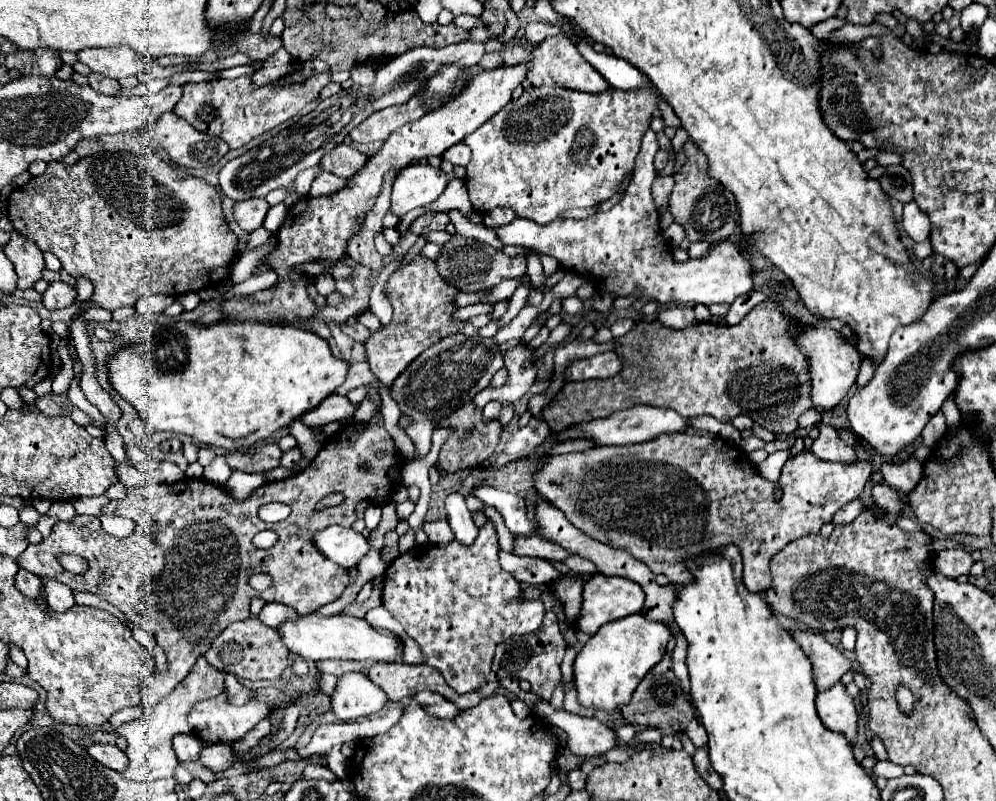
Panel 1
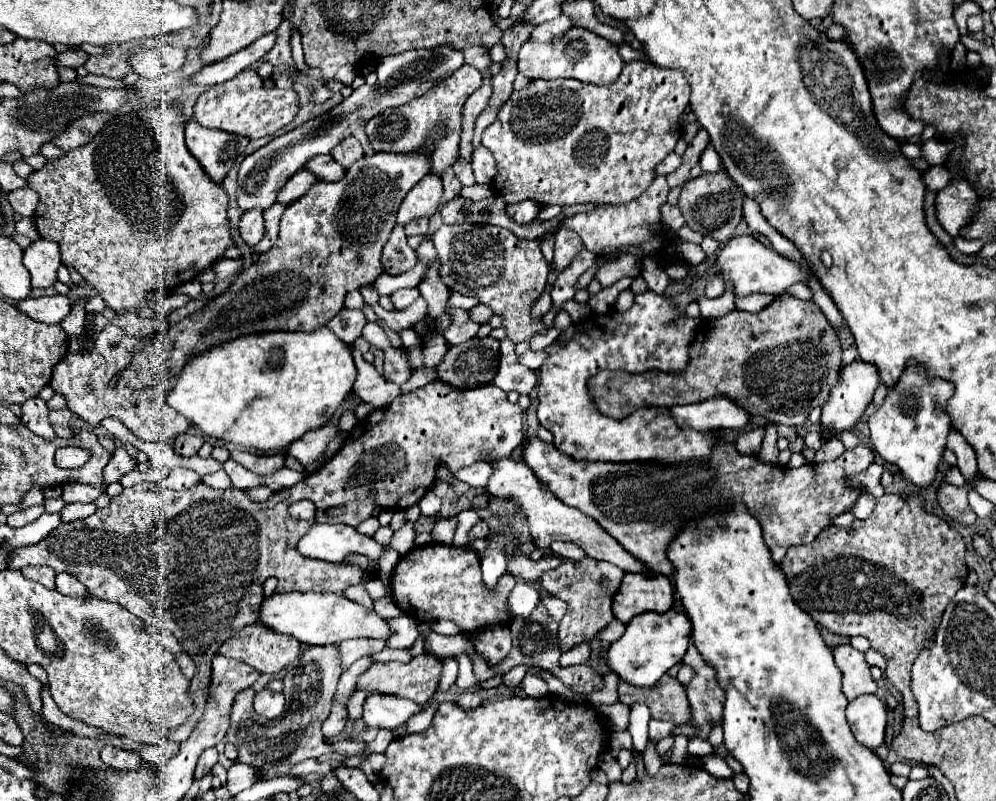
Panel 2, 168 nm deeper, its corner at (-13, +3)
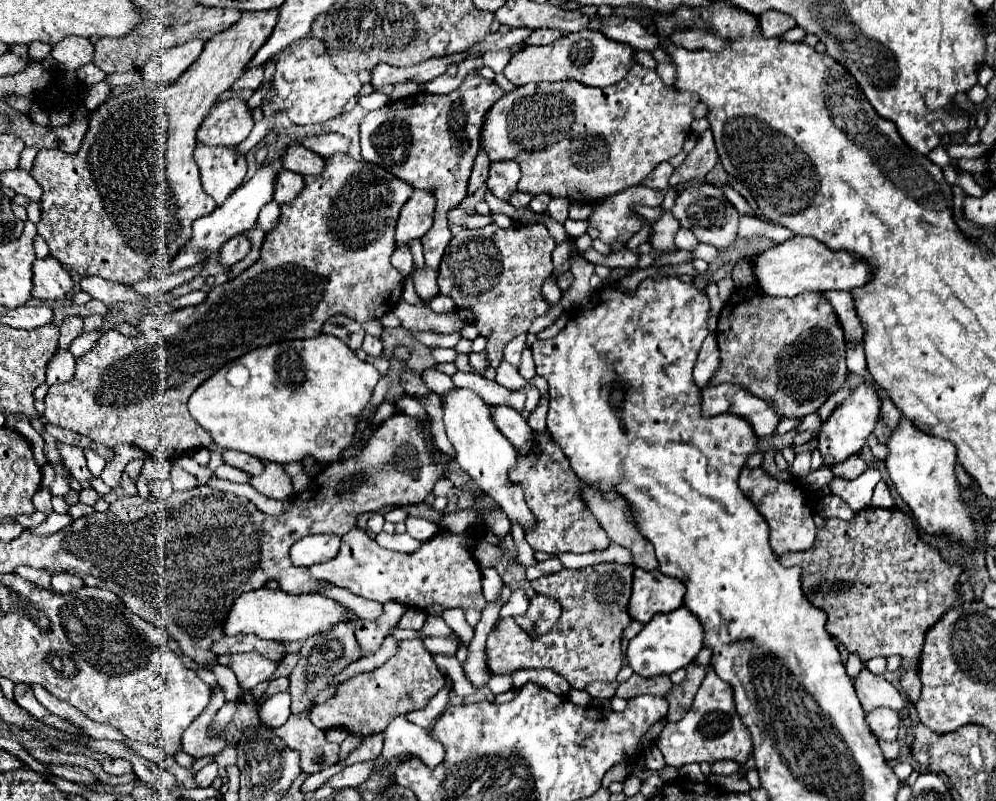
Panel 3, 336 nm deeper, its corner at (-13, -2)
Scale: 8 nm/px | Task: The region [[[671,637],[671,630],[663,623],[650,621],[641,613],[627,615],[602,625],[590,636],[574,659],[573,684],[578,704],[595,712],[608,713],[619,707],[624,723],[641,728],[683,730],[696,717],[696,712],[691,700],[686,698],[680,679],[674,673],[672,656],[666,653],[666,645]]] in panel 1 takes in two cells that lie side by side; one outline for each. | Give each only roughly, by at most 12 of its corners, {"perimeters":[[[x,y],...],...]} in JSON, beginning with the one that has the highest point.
{"perimeters":[[[641,613],[605,623],[574,659],[578,704],[614,711],[666,653]],[[672,656],[621,707],[624,723],[683,730],[696,717]]]}

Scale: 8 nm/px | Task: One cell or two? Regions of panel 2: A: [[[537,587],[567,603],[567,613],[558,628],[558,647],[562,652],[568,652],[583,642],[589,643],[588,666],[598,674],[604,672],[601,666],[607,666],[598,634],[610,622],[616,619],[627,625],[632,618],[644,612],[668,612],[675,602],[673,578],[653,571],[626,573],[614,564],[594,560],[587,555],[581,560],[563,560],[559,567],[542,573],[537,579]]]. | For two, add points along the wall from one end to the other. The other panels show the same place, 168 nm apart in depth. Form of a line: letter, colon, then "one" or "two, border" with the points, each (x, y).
A: two, border (626, 573), (622, 577), (612, 599), (611, 608), (614, 618)

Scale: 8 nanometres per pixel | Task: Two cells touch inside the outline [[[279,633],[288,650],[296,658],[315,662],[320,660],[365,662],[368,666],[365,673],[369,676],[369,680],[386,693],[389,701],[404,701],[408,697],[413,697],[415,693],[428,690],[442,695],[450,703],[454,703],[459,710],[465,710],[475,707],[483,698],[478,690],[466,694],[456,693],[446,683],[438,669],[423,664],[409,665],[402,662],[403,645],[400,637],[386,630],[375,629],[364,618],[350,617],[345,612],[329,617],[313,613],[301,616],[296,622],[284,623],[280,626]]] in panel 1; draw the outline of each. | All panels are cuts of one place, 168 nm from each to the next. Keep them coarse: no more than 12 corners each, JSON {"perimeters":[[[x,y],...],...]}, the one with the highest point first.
{"perimeters":[[[345,612],[281,625],[306,661],[402,662],[400,637]],[[378,662],[365,670],[389,701],[428,690],[459,710],[478,705],[478,690],[456,693],[423,664]]]}

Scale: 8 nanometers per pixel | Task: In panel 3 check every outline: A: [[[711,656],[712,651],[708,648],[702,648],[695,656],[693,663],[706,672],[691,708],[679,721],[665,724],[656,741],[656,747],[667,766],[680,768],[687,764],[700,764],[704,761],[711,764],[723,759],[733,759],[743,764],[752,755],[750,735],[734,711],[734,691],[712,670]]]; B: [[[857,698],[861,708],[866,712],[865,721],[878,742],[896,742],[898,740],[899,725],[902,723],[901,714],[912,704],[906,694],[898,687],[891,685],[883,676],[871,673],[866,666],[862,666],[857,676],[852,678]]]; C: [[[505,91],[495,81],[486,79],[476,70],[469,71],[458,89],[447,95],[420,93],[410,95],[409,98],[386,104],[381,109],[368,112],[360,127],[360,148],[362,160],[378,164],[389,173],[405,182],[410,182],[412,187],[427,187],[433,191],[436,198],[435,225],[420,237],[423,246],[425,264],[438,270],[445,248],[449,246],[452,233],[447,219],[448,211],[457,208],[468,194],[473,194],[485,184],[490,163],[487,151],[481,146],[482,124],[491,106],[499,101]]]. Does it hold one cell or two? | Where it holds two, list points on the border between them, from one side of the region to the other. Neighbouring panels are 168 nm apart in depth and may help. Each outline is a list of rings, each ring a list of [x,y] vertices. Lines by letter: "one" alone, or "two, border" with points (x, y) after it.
A: one
B: two, border (866, 712), (879, 706), (886, 706), (901, 713)
C: two, border (480, 144), (467, 179), (468, 193)

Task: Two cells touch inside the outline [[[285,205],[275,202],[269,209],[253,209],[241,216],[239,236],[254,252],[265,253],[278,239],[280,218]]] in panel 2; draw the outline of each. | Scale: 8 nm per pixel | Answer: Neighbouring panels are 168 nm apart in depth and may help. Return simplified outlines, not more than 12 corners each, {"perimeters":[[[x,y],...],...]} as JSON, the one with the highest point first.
{"perimeters":[[[285,205],[262,211],[265,233],[252,251],[265,253],[278,239]],[[262,209],[241,216],[239,236],[254,248],[265,233]]]}

